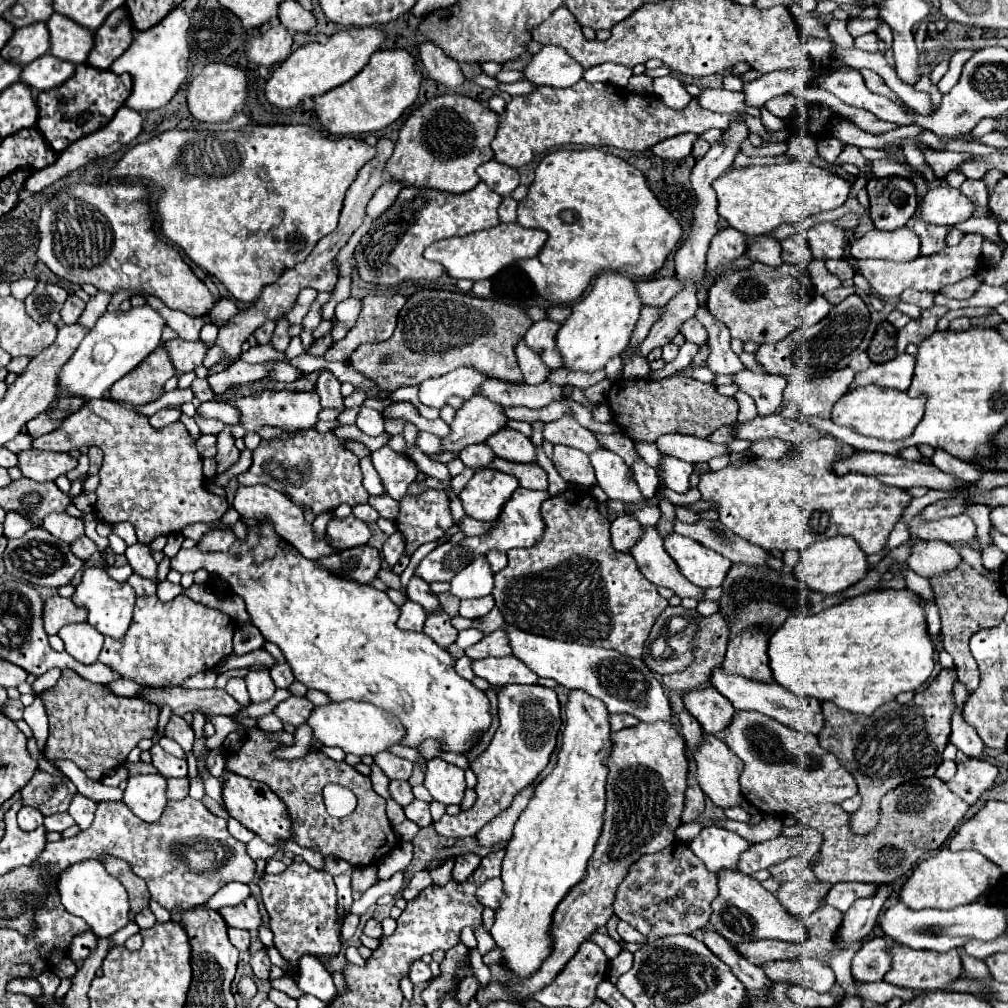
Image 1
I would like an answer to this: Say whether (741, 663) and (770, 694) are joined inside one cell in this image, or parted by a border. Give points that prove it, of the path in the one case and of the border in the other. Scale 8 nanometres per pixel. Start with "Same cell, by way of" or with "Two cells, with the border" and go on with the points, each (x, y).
Two cells, with the border (722, 666), (723, 671), (730, 676), (741, 676), (746, 677), (746, 680), (753, 680), (756, 682), (765, 682), (770, 684), (776, 682)

